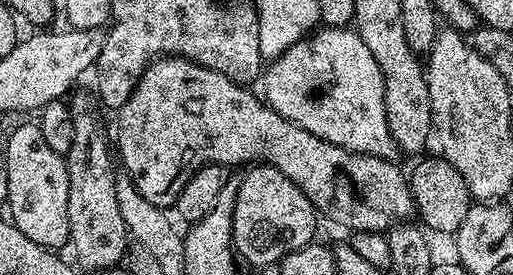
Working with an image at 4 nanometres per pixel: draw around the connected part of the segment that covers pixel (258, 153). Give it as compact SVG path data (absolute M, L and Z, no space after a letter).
M170 55L155 60L137 82L129 102L125 102L125 106L117 112L117 158L122 171L148 202L153 202L153 206L164 210L174 205L181 190L185 190L185 182L189 182L195 171L206 164L247 166L252 162L262 162L281 170L281 174L285 174L289 182L296 184L305 198L309 198L320 217L328 216L329 219L351 228L352 233L386 233L392 226L402 225L410 221L407 220L410 216L416 215L408 177L397 165L391 164L395 162L381 156L350 152L327 144L321 138L309 134L309 130L274 112L251 91L250 87L234 84L229 78L225 78L225 74L217 74L217 70L209 70L184 56Z

